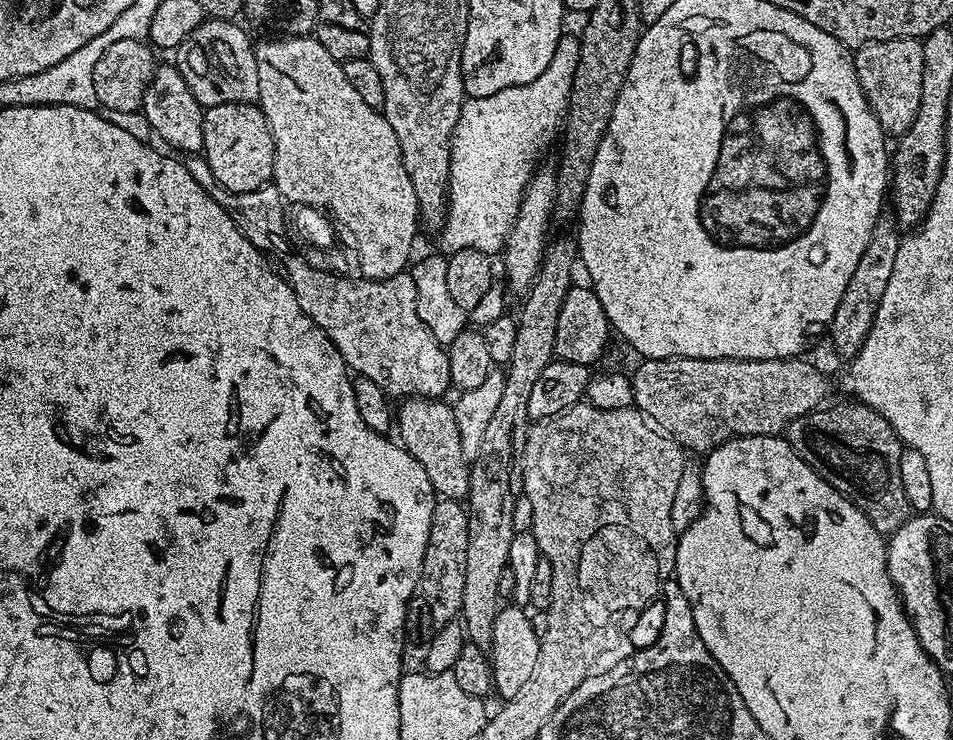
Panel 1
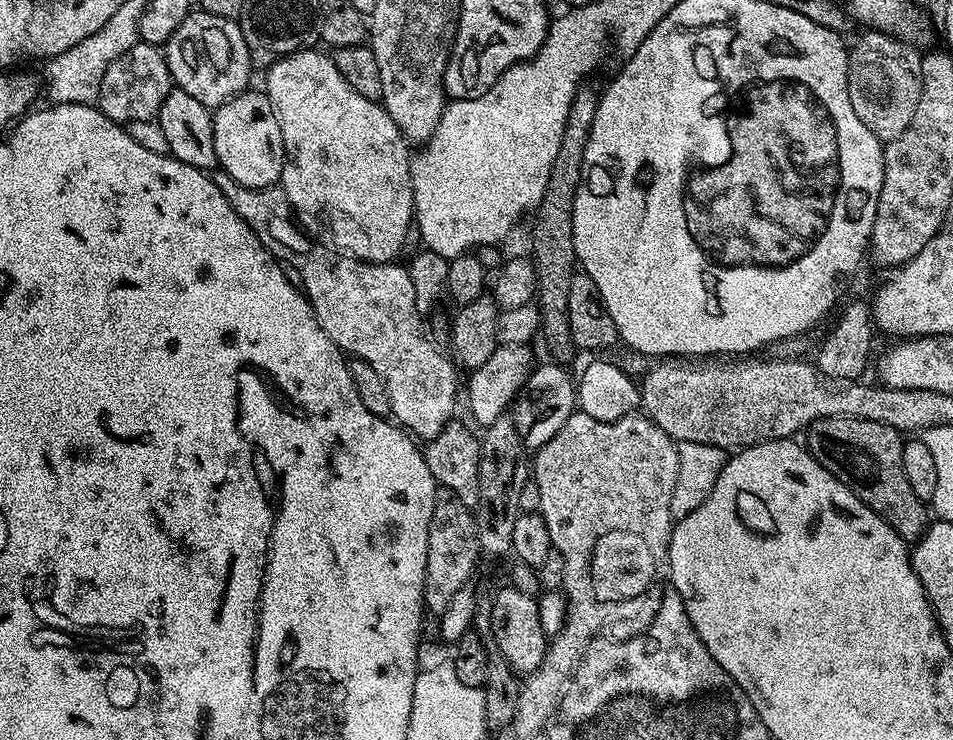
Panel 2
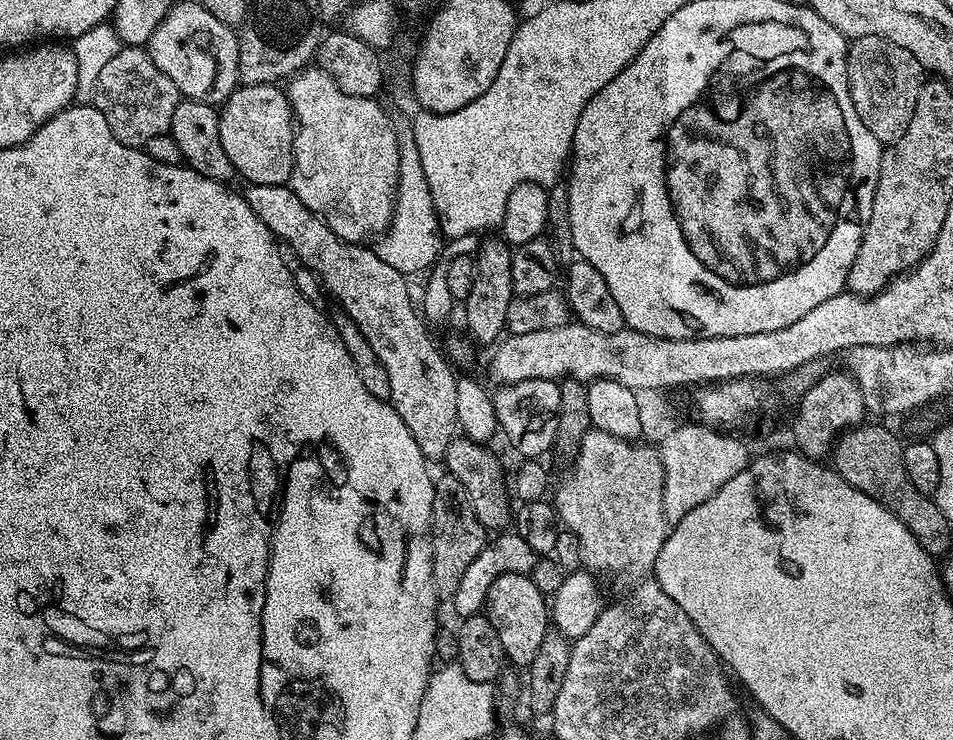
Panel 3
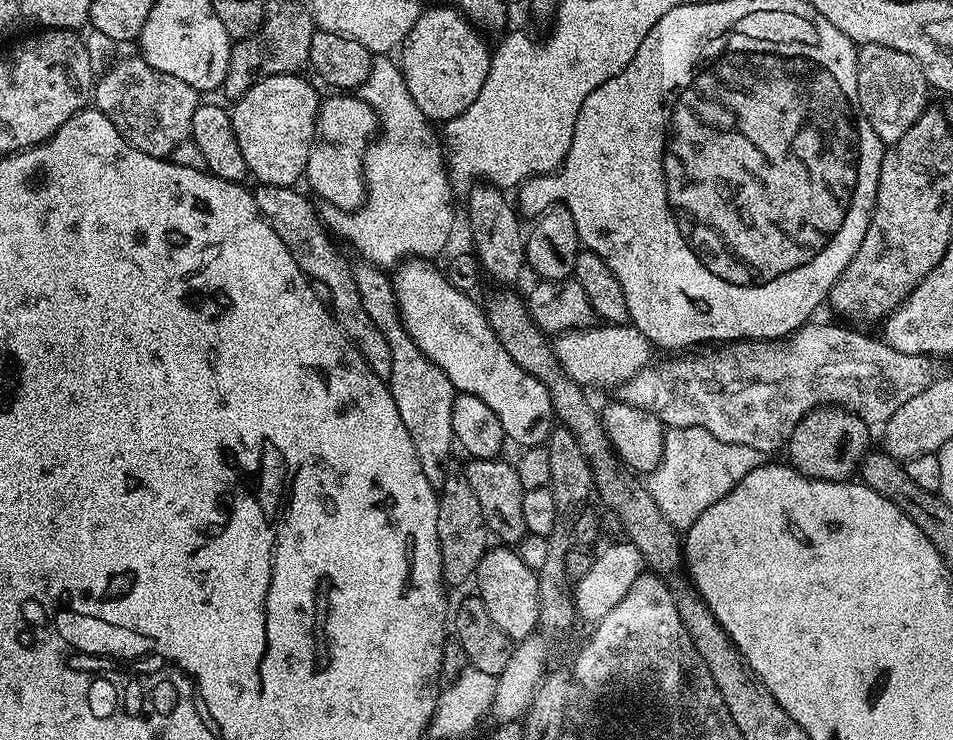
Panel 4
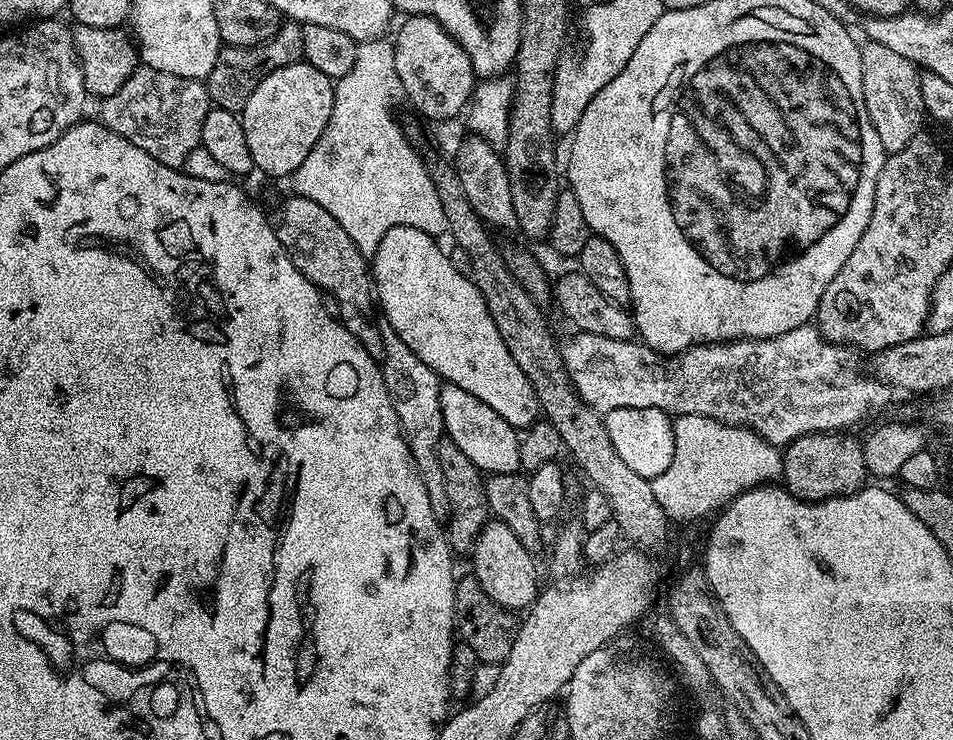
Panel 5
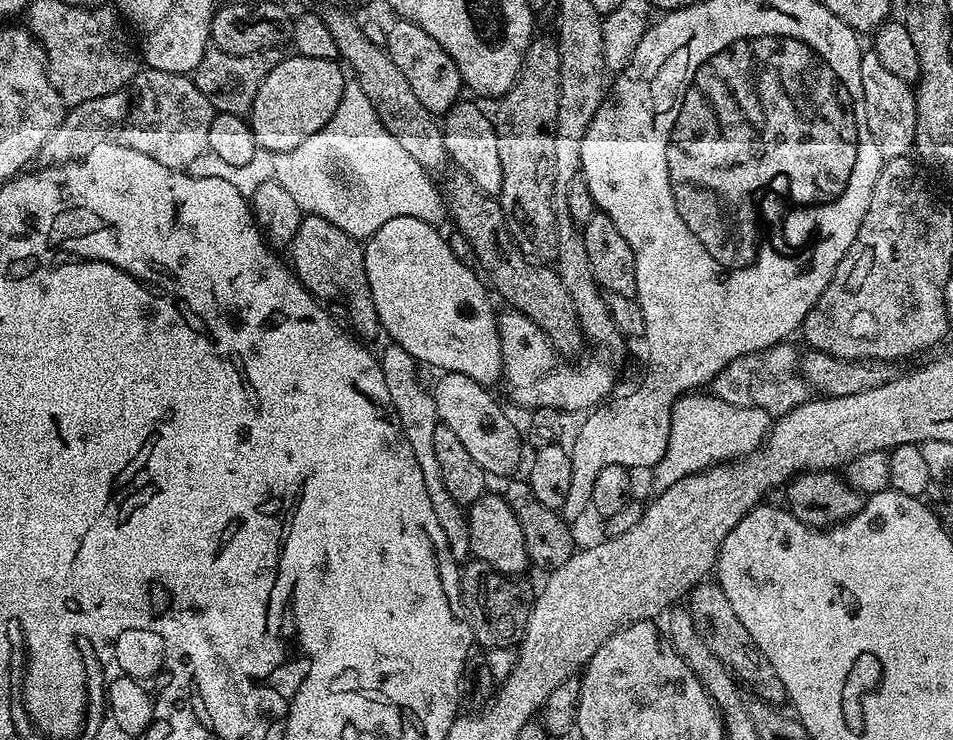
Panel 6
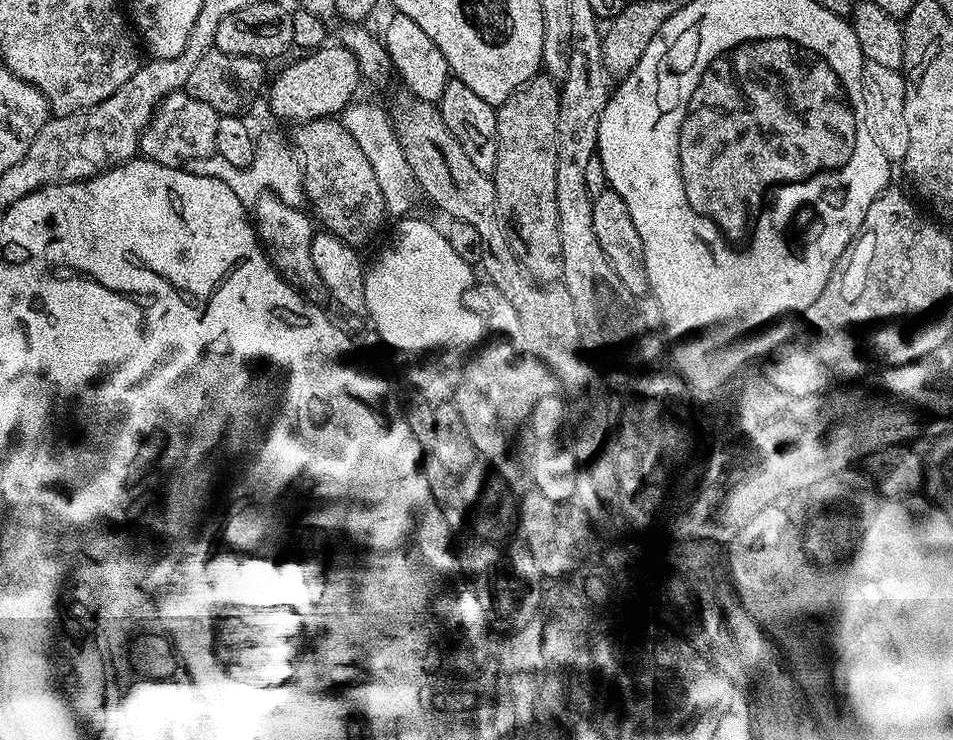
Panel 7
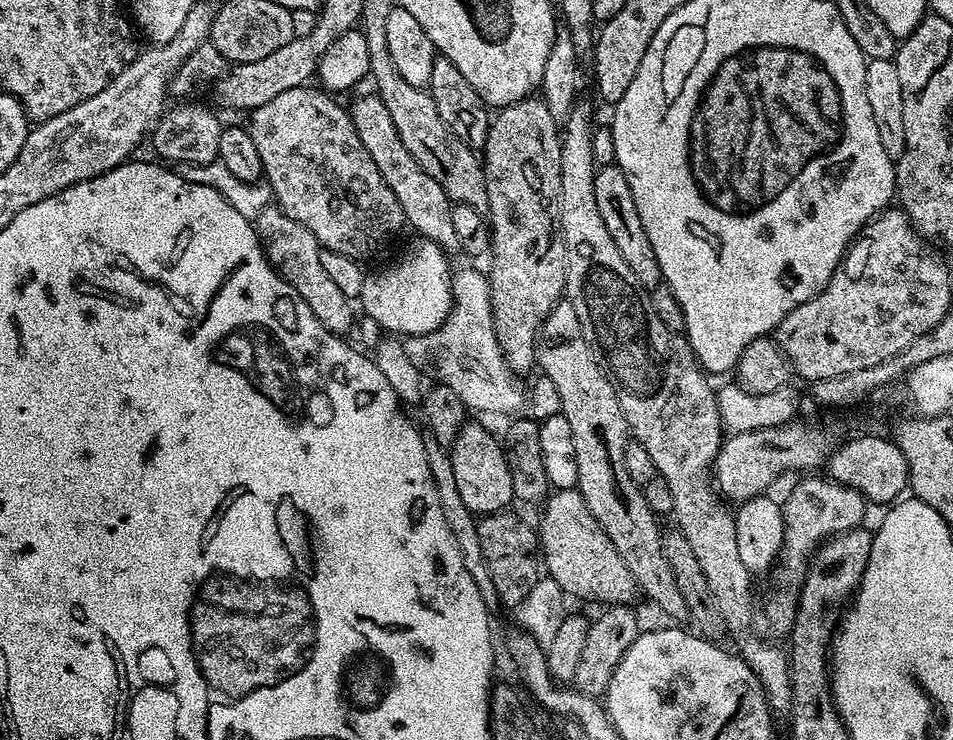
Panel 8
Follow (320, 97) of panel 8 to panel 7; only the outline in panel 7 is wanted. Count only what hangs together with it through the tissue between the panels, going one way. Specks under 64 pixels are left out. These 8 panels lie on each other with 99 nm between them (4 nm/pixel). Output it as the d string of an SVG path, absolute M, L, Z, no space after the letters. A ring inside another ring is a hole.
M305 119L299 126L294 148L304 173L305 201L312 203L315 219L321 220L327 231L350 245L361 246L383 226L386 217L382 186L378 186L366 154L339 119Z

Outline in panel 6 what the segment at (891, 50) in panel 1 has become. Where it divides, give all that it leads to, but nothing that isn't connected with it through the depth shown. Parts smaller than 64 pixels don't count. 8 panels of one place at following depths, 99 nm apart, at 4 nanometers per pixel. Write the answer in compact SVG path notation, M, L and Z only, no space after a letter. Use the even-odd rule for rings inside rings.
M872 50L865 51L860 61L862 94L866 102L866 126L870 130L870 138L874 138L885 160L909 155L916 143L916 94L913 85L890 74L890 70L882 66L878 54Z

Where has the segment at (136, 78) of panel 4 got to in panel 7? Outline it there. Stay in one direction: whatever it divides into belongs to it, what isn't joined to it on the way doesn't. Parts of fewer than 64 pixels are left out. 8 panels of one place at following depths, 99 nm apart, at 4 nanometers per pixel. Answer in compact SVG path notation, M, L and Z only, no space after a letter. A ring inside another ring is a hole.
M187 90L171 92L161 100L152 115L152 121L144 127L140 135L139 155L146 160L153 160L162 166L183 168L194 158L206 158L216 155L216 135L220 113L206 102L198 102Z

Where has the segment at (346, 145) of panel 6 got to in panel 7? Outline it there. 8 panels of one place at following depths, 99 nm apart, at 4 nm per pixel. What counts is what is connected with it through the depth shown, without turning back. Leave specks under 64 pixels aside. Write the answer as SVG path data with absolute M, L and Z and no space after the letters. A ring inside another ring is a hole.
M353 102L342 113L344 129L358 142L362 154L370 162L374 174L378 178L378 186L382 186L384 207L396 218L403 217L412 208L418 197L416 179L410 170L410 162L406 162L406 154L402 154L402 146L398 142L396 132L392 129L392 121L387 111L383 112L376 104L359 104ZM268 140L265 144L257 143L254 162L250 162L250 166L245 168L234 166L232 163L226 162L226 158L218 155L194 158L194 162L190 162L186 167L190 174L218 178L222 182L226 182L226 186L230 186L230 190L234 190L234 194L238 194L238 198L246 206L252 206L260 195L263 197L265 194L271 194L290 206L300 208L305 203L304 173L293 149L289 145L288 148L280 140Z

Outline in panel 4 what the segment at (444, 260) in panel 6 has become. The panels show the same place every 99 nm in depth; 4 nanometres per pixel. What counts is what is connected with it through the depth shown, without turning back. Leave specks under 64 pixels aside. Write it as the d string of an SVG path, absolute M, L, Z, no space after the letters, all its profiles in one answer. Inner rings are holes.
M409 258L396 265L391 273L392 285L396 301L400 307L400 321L404 329L410 334L410 338L450 378L450 382L456 388L457 393L476 395L498 416L502 424L502 430L509 441L520 444L521 449L534 448L543 445L548 437L552 435L554 427L554 413L550 394L546 386L538 378L534 378L498 342L493 334L492 328L488 325L488 318L483 307L480 308L472 301L473 297L467 292L458 290L448 281L443 271L436 272L435 263L424 258Z

